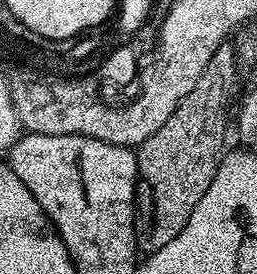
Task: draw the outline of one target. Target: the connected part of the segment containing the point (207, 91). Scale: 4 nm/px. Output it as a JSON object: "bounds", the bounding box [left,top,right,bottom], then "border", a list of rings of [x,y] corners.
{"bounds":[135,41,241,255],"border":[[[225,41],[217,48],[213,60],[201,72],[201,80],[193,84],[193,92],[177,104],[177,112],[149,136],[143,145],[138,147],[137,161],[139,164],[139,176],[137,179],[137,198],[141,203],[141,213],[135,224],[135,245],[144,255],[157,252],[185,228],[185,220],[193,216],[193,208],[197,208],[197,200],[205,196],[209,184],[213,184],[213,176],[217,176],[217,168],[221,164],[225,147],[223,137],[227,134],[227,105],[231,102],[231,93],[235,90],[235,76],[241,70],[241,63],[236,55],[234,45]]]}

